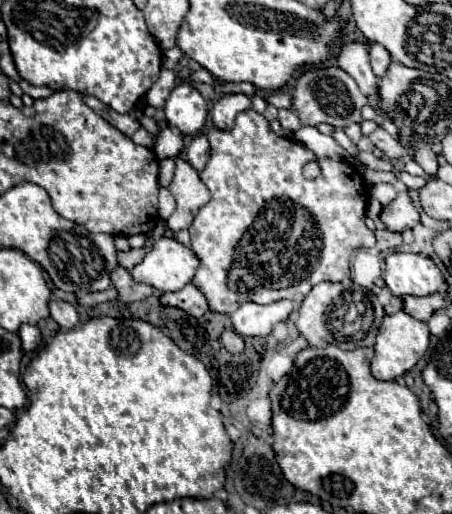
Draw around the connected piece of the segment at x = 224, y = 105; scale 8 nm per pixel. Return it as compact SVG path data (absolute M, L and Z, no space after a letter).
M237 93L237 95L223 95L215 101L213 109L211 109L211 119L213 119L213 125L217 129L231 129L231 125L235 125L235 117L237 113L245 111L245 109L251 109L251 99L243 93Z

